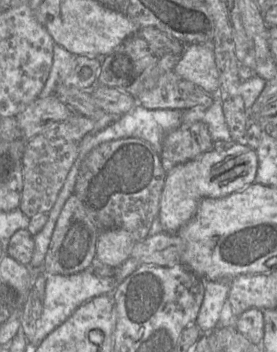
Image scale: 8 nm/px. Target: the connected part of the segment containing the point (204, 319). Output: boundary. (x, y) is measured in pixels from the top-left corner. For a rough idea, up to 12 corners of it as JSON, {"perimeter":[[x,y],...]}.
{"perimeter":[[205,280],[195,321],[202,334],[219,326],[230,281]]}

